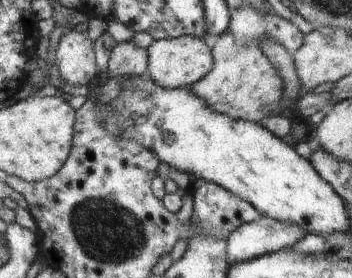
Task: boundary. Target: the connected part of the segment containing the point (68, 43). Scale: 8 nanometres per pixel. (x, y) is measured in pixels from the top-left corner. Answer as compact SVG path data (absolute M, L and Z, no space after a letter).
M71 30L60 39L55 65L60 78L70 86L90 86L97 75L93 43L87 33Z

